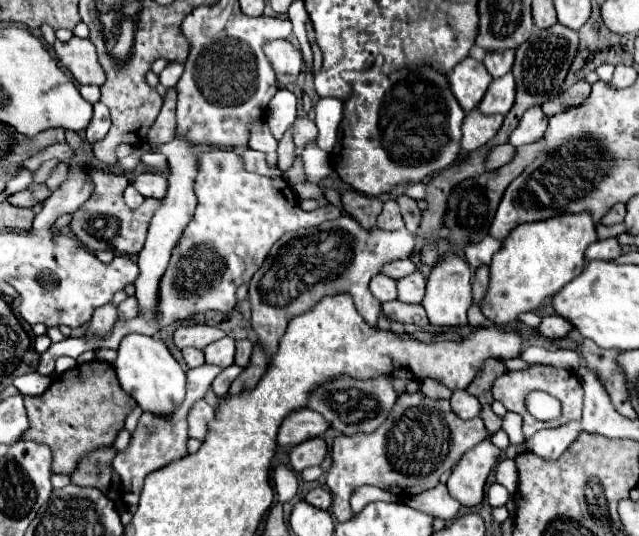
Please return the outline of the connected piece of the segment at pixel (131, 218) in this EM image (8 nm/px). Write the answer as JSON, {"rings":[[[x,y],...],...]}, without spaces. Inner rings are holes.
{"rings":[[[91,169],[89,179],[93,181],[93,193],[73,213],[73,221],[69,225],[71,231],[89,251],[111,249],[115,251],[115,255],[137,255],[145,245],[147,227],[155,213],[155,207],[159,207],[159,201],[145,199],[139,209],[127,209],[127,205],[123,203],[123,187],[127,187],[129,181],[123,175],[109,175],[109,173]],[[115,235],[117,235],[117,247],[115,247]]]}

